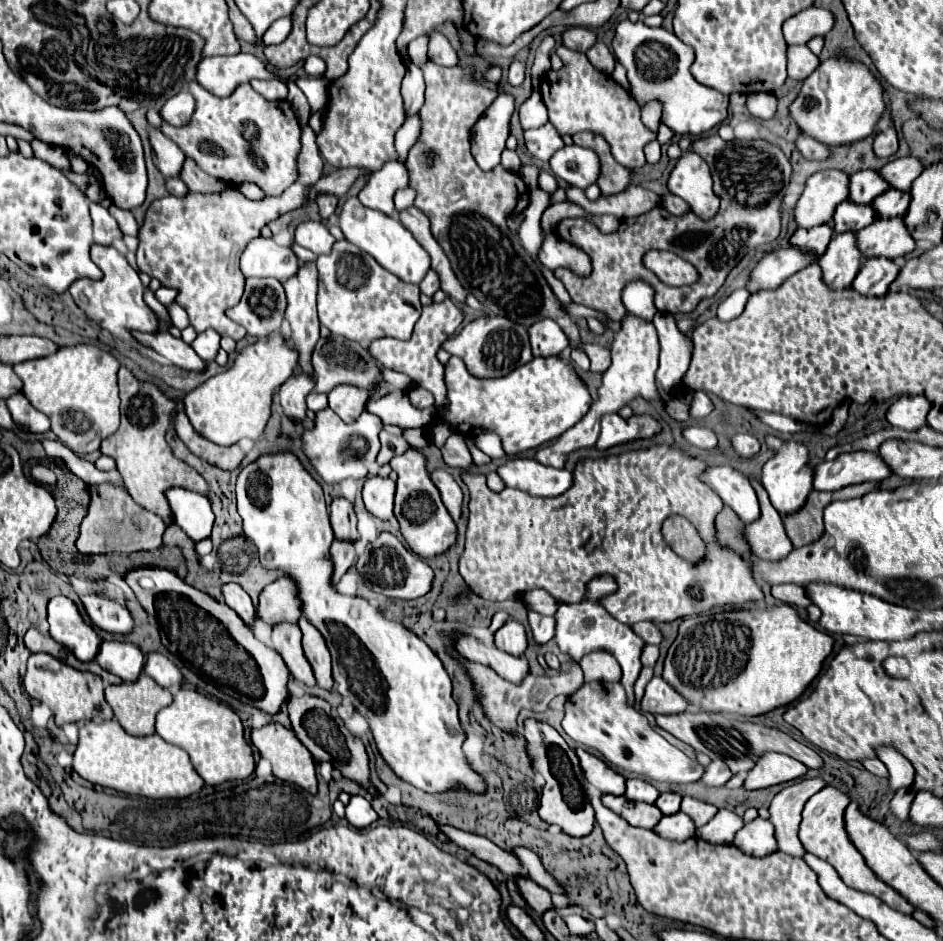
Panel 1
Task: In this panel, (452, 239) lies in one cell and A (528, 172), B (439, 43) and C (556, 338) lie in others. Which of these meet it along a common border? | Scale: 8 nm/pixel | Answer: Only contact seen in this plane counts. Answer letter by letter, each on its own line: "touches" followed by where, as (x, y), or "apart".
A: touches (523, 181)
B: touches (440, 64)
C: touches (557, 324)

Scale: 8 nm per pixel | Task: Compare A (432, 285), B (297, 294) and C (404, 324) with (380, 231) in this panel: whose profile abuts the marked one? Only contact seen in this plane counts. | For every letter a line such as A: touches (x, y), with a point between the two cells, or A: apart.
A: touches (424, 276)
B: apart
C: touches (379, 262)

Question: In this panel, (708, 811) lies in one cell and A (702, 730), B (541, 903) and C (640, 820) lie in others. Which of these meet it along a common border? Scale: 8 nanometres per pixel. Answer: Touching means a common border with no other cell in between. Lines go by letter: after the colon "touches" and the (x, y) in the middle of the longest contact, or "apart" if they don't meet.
A: apart
B: apart
C: apart

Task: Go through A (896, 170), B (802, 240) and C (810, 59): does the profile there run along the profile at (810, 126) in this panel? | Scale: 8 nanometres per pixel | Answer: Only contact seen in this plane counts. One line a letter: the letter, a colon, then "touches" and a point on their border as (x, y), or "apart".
A: apart
B: apart
C: touches (813, 71)

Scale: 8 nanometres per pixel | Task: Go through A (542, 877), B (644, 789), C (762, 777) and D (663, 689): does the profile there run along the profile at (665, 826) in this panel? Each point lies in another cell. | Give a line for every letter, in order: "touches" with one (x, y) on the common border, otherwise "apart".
A: apart
B: apart
C: apart
D: apart

